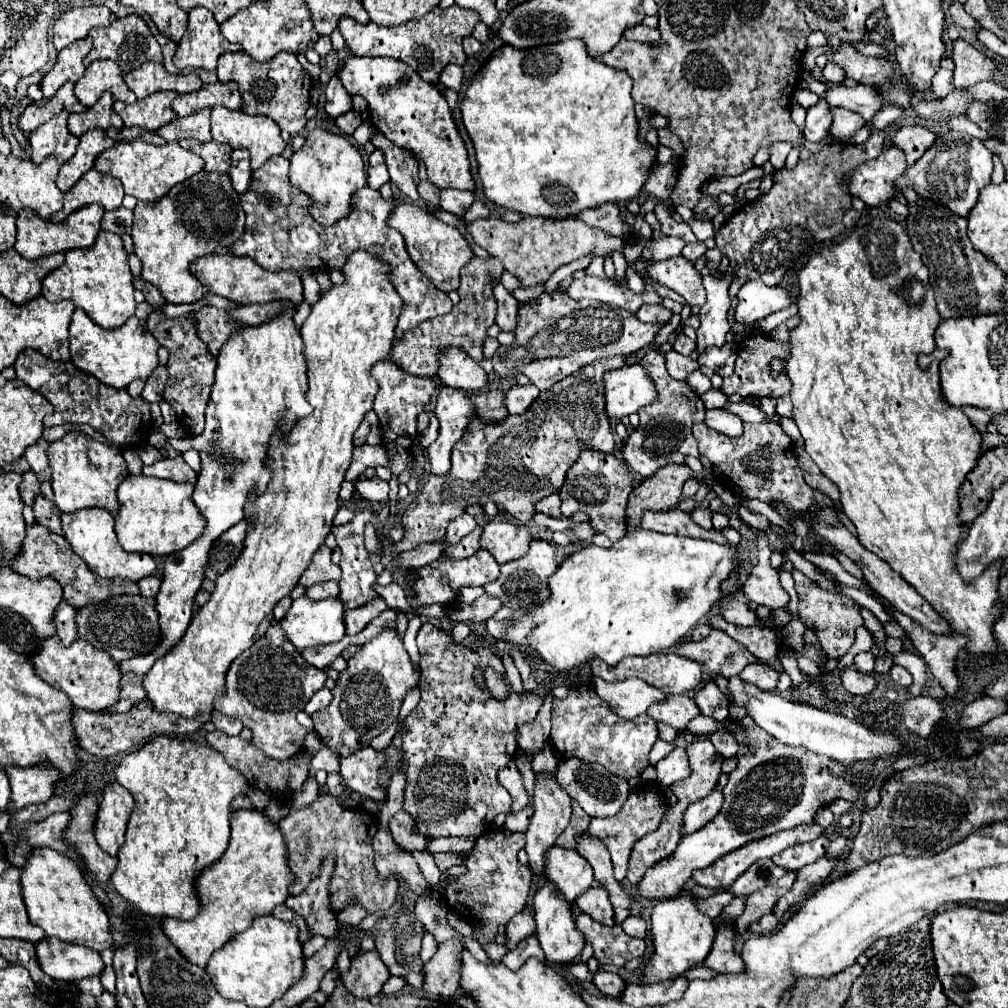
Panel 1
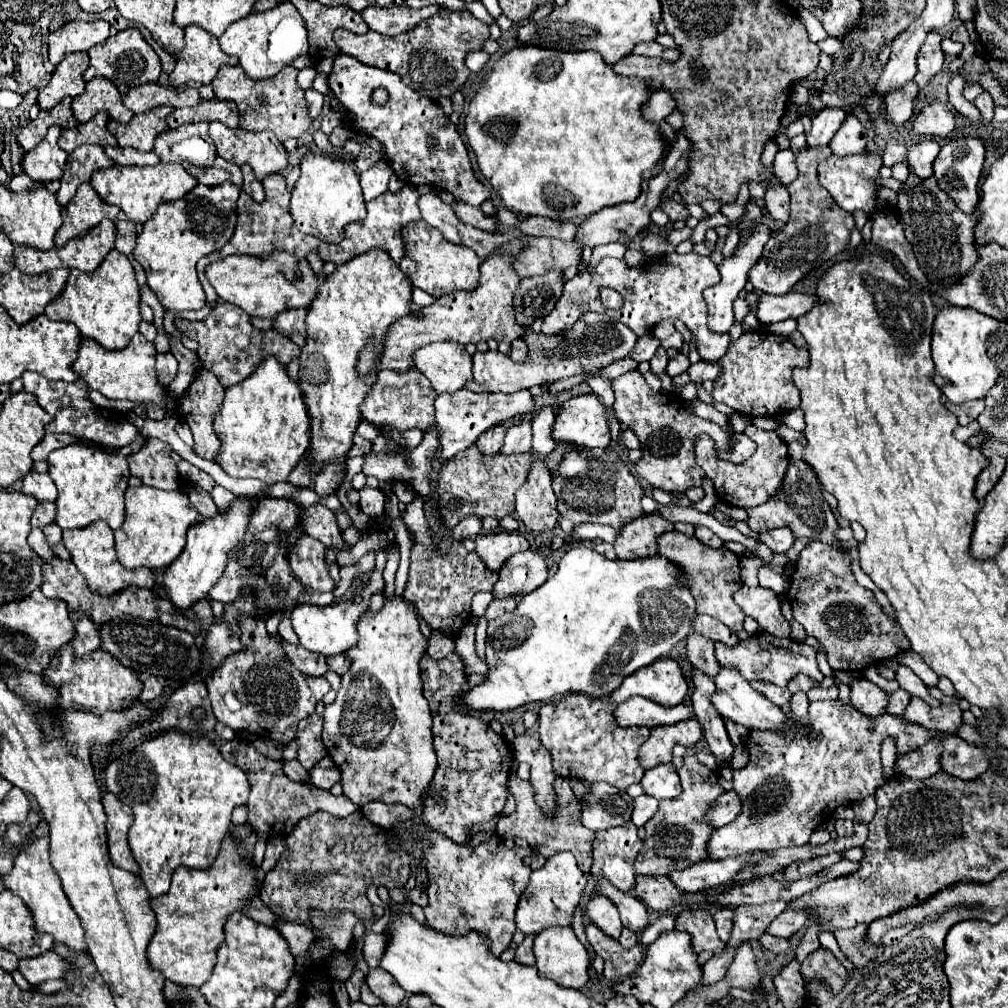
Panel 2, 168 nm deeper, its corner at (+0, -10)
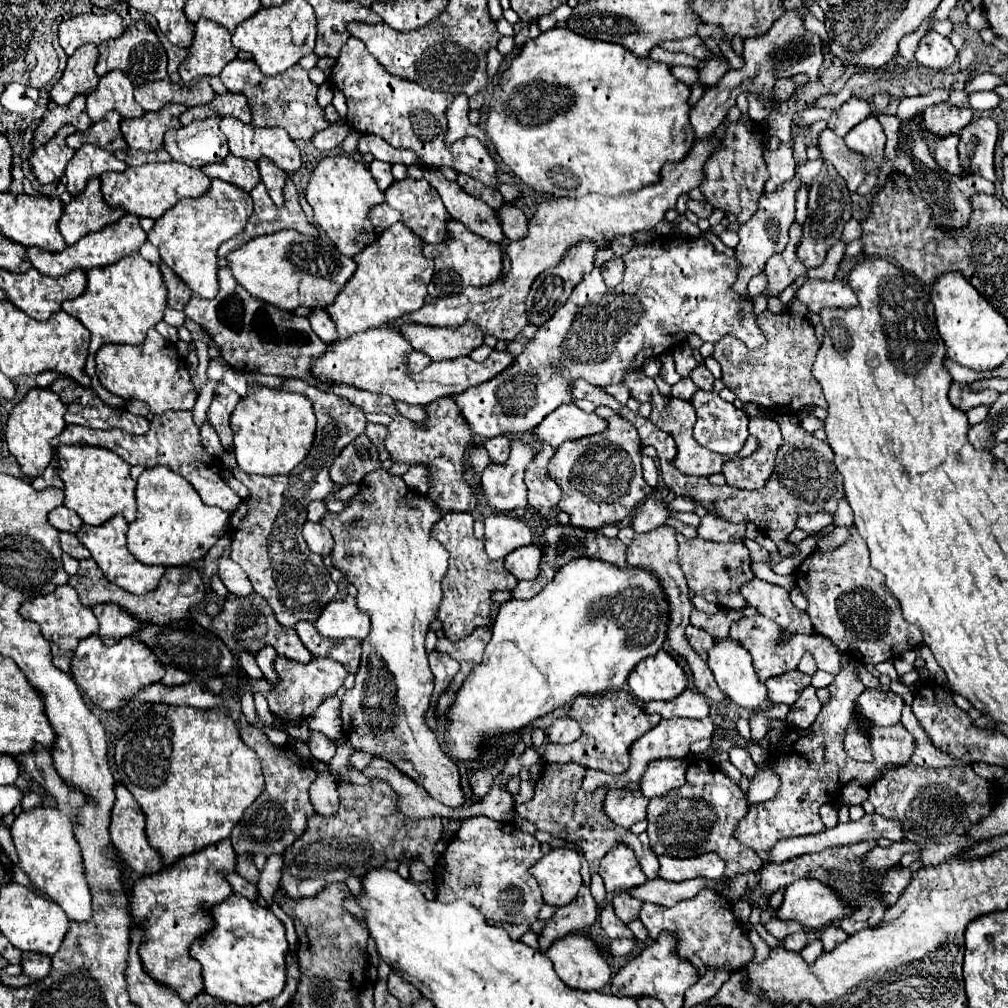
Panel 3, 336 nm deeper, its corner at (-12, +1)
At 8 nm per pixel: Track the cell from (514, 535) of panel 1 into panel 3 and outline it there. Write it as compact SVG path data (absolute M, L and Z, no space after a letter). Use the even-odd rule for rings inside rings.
M505 513L485 519L485 551L491 559L505 559L513 549L531 543L531 529Z

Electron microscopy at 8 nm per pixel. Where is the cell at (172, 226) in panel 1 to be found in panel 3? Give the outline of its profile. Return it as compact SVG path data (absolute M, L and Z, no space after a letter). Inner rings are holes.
M211 181L211 189L205 197L197 201L177 201L173 209L159 217L153 229L147 233L147 241L159 249L161 259L183 279L185 285L189 285L193 295L213 299L219 291L217 249L221 243L245 229L251 213L253 201L243 189L221 181Z

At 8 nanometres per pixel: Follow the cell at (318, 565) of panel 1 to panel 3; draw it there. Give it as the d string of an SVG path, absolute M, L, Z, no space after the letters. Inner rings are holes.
M305 521L303 525L303 539L309 545L309 549L321 557L327 557L333 549L333 537L329 529L325 529L321 523Z

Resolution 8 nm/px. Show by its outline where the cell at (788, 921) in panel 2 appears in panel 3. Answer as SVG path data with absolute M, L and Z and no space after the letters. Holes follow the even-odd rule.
M771 919L771 921L765 925L765 929L781 943L787 935L801 931L801 925L797 925L797 923L793 923L793 921L773 921L773 919Z

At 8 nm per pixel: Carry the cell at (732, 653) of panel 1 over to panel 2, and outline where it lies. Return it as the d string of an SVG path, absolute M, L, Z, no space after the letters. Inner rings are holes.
M757 632L749 640L739 642L737 646L727 646L715 642L715 658L721 668L735 668L745 680L765 680L773 682L775 686L787 688L787 684L797 676L805 674L817 682L823 680L821 670L817 668L815 648L807 646L805 642L795 642L791 638L777 638L767 632Z

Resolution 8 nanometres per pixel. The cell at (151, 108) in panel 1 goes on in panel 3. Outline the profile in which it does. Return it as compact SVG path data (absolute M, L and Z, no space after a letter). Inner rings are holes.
M165 105L165 109L159 109L157 113L145 113L139 119L123 119L121 133L129 149L159 151L163 147L165 131L181 127L179 115L185 109L185 105Z

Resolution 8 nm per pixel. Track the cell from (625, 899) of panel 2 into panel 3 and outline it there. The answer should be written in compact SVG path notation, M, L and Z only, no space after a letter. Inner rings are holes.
M701 889L693 899L681 901L673 909L653 905L653 903L643 903L639 919L649 931L649 937L655 941L661 931L671 931L675 933L679 947L677 955L695 967L707 965L709 969L725 969L725 971L739 971L747 961L753 959L755 947L751 945L743 923L739 923L733 915L731 903L717 891L711 889Z

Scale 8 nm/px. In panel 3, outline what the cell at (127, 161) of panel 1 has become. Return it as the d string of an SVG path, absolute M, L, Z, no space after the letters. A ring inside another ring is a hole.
M177 161L169 163L147 163L143 167L129 167L125 173L103 173L101 193L109 207L121 207L125 213L137 217L159 219L167 209L171 209L179 199L197 199L209 191L211 179L203 175L201 169L189 169Z

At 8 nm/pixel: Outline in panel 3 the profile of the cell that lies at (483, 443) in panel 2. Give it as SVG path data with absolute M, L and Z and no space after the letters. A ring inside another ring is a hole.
M493 437L493 439L487 439L485 441L485 449L489 453L489 459L495 463L495 465L503 465L509 457L509 437Z

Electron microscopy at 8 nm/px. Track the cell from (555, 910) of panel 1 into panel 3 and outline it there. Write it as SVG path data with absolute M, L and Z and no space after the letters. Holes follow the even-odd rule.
M571 933L565 939L553 943L547 951L557 975L571 989L601 991L611 979L611 967L599 953L597 945L581 933Z

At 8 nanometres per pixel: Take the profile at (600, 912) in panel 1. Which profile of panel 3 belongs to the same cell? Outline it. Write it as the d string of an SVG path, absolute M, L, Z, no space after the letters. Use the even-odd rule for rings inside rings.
M621 891L613 897L613 907L615 907L615 913L617 917L623 921L623 923L629 923L633 919L639 917L639 911L641 911L641 901L629 897L627 891Z

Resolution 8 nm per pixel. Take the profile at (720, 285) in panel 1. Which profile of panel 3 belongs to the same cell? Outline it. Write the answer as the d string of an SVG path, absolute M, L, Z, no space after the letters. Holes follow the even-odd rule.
M795 175L793 179L787 179L785 183L777 185L775 191L771 193L763 193L759 199L759 209L757 213L739 227L739 245L735 249L735 257L741 261L741 277L737 277L737 285L733 285L733 289L737 289L737 293L745 295L747 293L747 283L751 277L759 275L765 269L765 263L771 255L781 253L789 241L789 227L795 223L795 195L801 187L801 179Z

